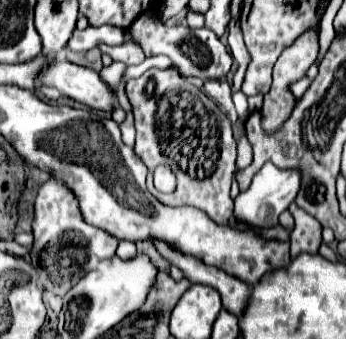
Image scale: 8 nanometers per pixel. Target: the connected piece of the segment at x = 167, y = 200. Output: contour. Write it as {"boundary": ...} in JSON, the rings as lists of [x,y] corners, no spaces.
{"boundary":[[[176,67],[148,69],[142,77],[128,79],[126,95],[136,119],[136,155],[150,171],[158,165],[170,165],[176,171],[178,185],[172,193],[156,191],[152,179],[148,179],[148,191],[164,205],[190,205],[202,209],[218,225],[228,225],[234,205],[230,181],[236,169],[236,141],[222,109],[188,83]]]}

